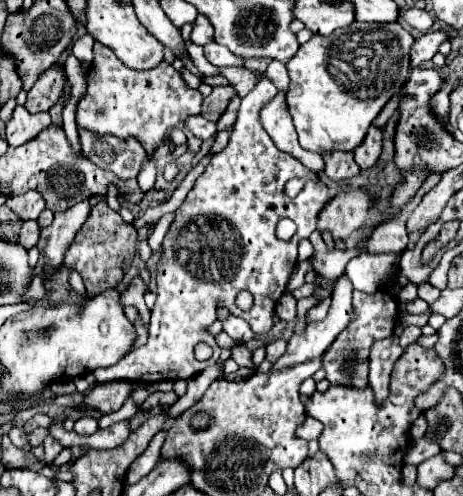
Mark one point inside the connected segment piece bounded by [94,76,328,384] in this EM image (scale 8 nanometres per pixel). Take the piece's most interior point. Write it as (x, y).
(231, 213)

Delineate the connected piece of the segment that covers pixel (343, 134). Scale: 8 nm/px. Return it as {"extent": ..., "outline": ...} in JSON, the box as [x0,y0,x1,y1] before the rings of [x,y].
{"extent":[286,22,416,150],"outline":[[[400,22],[388,24],[350,24],[344,30],[336,30],[332,36],[314,34],[306,44],[300,46],[296,56],[286,64],[290,74],[290,88],[286,94],[288,108],[298,132],[298,142],[304,150],[354,150],[372,120],[380,114],[384,104],[402,90],[410,72],[410,50],[416,38],[400,26]]]}

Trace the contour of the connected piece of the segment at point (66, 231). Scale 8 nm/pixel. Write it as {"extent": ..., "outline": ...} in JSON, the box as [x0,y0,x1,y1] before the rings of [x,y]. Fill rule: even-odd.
{"extent":[38,198,90,268],"outline":[[[90,198],[70,206],[64,212],[56,212],[54,222],[48,228],[40,230],[38,248],[48,258],[46,266],[56,266],[56,268],[62,266],[64,252],[66,252],[68,244],[72,244],[76,232],[80,230],[80,226],[88,218],[88,214],[90,214]]]}

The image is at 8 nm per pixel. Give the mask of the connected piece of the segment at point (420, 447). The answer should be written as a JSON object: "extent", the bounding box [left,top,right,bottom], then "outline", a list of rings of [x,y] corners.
{"extent":[404,438,440,466],"outline":[[[418,438],[418,440],[412,440],[410,442],[410,448],[406,450],[406,456],[404,456],[404,462],[406,464],[412,464],[412,466],[418,466],[422,464],[426,458],[432,458],[440,452],[440,446],[428,438]]]}

